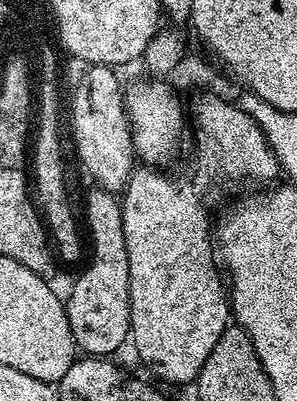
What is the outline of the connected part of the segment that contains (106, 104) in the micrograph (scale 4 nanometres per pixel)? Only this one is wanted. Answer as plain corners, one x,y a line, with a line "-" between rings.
91,66
71,98
71,134
75,137
75,154
87,169
98,189
118,195
126,190
131,173
137,169
135,145
131,139
131,121
127,118
124,91
119,78
109,66

